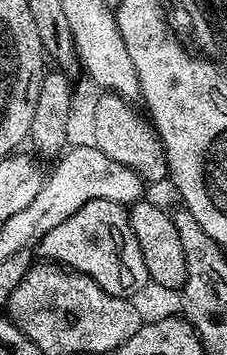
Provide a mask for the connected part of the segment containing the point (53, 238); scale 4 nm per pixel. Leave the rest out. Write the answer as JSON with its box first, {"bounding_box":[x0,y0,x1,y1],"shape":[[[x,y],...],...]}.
{"bounding_box":[39,199,150,299],"shape":[[[91,199],[91,203],[83,203],[71,219],[66,219],[59,223],[59,227],[43,235],[39,253],[45,256],[42,258],[46,262],[87,275],[99,283],[107,295],[133,299],[144,285],[150,284],[147,267],[143,263],[143,251],[139,251],[139,239],[135,239],[135,231],[131,231],[129,210],[111,199]]]}

